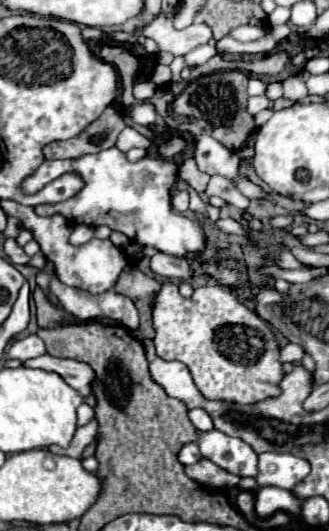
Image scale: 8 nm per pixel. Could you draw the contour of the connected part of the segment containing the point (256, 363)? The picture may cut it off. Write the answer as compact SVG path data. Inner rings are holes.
M168 282L156 296L152 318L158 356L184 362L206 398L254 404L280 392L278 382L284 372L278 362L278 342L270 326L232 292L220 286L204 286L196 288L192 298L182 298L178 286Z

